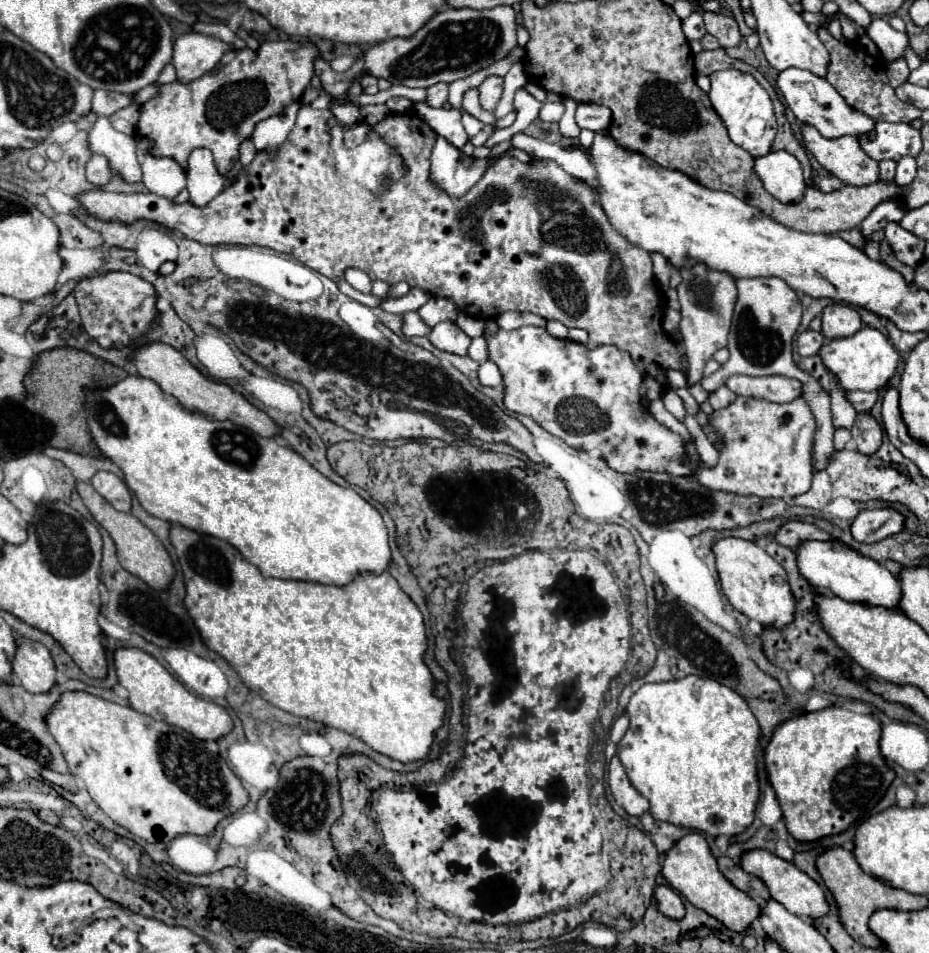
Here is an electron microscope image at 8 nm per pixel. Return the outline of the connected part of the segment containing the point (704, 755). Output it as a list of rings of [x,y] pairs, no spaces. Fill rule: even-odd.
[[[686,676],[672,682],[644,684],[630,698],[626,714],[630,718],[630,728],[618,742],[618,756],[630,784],[650,802],[650,814],[654,820],[702,830],[714,838],[732,838],[742,834],[752,824],[756,802],[760,798],[756,778],[756,746],[760,726],[740,694],[716,680]]]

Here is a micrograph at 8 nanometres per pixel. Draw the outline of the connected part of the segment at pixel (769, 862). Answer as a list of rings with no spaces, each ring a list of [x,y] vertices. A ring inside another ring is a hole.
[[[750,850],[742,856],[742,868],[744,868],[744,872],[760,878],[768,886],[770,896],[792,914],[796,914],[800,918],[822,918],[830,912],[830,904],[826,902],[824,890],[808,874],[798,870],[794,864],[778,858],[776,854],[768,852],[768,850]]]

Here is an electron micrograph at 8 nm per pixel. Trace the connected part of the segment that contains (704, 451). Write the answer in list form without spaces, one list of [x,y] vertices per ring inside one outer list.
[[[686,416],[684,426],[686,426],[688,432],[692,434],[692,438],[694,438],[694,442],[696,442],[696,448],[698,448],[700,458],[704,460],[704,464],[706,464],[708,468],[714,468],[716,462],[718,462],[718,450],[708,442],[708,438],[706,438],[706,434],[702,432],[700,424],[696,422],[696,418],[694,418],[694,416]]]

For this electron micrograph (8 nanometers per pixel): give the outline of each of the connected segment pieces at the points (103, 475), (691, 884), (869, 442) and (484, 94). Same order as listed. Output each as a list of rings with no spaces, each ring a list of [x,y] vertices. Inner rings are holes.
[[[96,472],[92,476],[92,486],[96,488],[96,492],[100,496],[104,496],[116,510],[120,512],[130,512],[130,504],[132,504],[132,496],[128,486],[124,484],[124,480],[120,480],[116,474],[112,472]]]
[[[698,832],[686,834],[682,840],[674,844],[674,848],[668,854],[664,854],[662,876],[666,878],[670,888],[682,894],[696,908],[720,920],[728,930],[744,932],[760,916],[760,906],[748,894],[740,892],[736,886],[728,884],[724,876],[720,876],[720,870],[716,868],[716,858],[712,856],[704,836]]]
[[[864,412],[856,416],[856,424],[852,426],[852,438],[860,454],[874,454],[882,444],[882,428],[868,412]]]
[[[490,76],[480,84],[480,106],[488,112],[492,112],[502,96],[502,88],[504,88],[504,78],[500,76]]]

